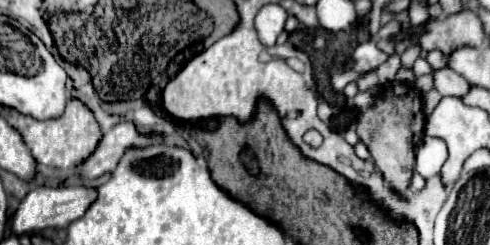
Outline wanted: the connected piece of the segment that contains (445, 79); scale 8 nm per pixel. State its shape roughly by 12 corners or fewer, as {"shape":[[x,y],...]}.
{"shape":[[449,67],[431,71],[439,95],[463,97],[465,77]]}

